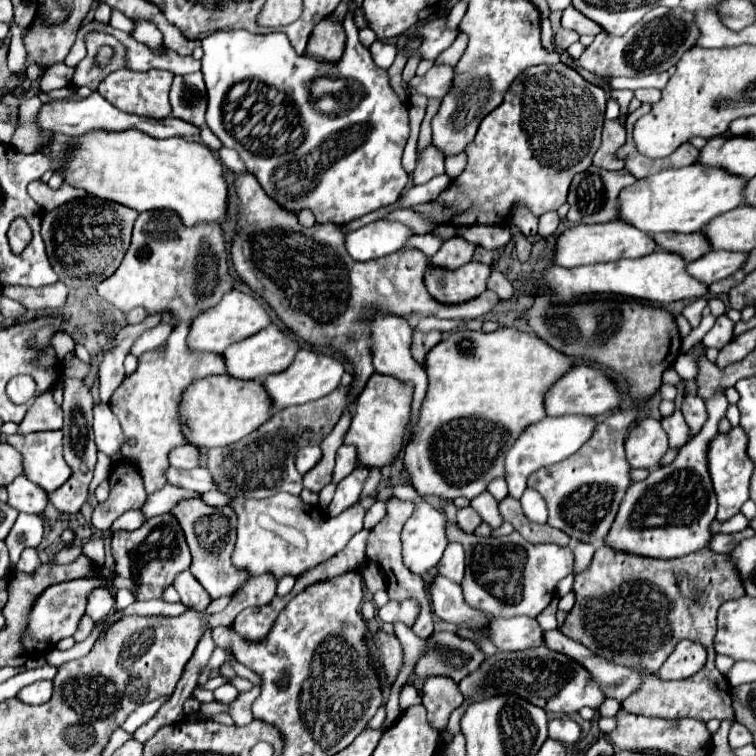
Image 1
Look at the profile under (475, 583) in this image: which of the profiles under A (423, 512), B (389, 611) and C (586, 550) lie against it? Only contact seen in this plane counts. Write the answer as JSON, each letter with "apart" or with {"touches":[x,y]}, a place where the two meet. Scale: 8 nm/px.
{"A":{"touches":[446,532]},"B":"apart","C":{"touches":[574,559]}}

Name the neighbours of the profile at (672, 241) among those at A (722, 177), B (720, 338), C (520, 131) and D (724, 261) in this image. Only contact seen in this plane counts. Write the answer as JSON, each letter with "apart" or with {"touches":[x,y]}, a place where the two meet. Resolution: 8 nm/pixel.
{"A":{"touches":[676,232]},"B":"apart","C":"apart","D":{"touches":[699,257]}}

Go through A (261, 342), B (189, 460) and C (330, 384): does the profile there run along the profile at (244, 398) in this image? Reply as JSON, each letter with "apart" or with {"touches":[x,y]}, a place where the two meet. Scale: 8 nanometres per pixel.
{"A":{"touches":[240,378]},"B":{"touches":[194,446]},"C":{"touches":[266,393]}}

